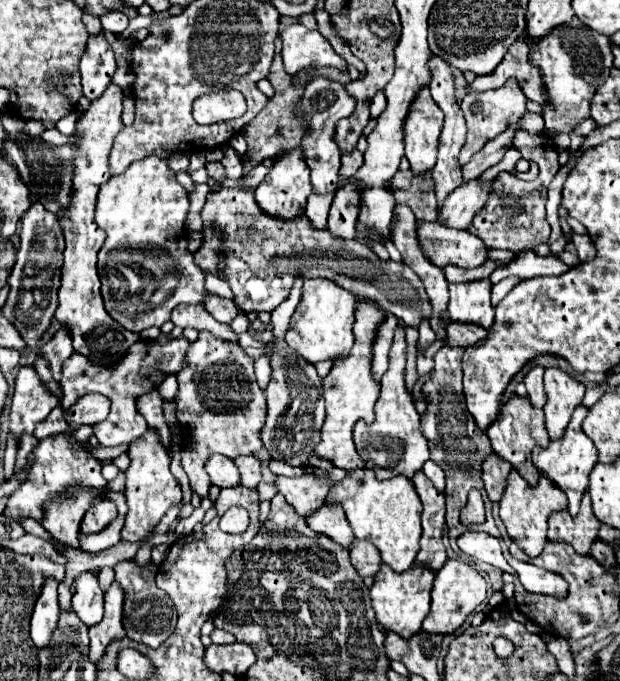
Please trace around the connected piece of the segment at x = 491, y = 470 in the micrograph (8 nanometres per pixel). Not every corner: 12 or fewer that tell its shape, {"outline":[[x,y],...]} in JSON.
{"outline":[[490,454],[482,478],[490,502],[500,502],[512,466]]}

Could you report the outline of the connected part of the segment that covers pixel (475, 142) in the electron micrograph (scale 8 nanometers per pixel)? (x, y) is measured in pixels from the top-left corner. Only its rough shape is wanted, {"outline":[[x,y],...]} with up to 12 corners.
{"outline":[[516,80],[466,94],[460,162],[526,112]]}

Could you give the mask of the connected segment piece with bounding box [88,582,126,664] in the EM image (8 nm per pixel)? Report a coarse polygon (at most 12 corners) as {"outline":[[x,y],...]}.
{"outline":[[114,582],[106,592],[104,620],[90,628],[90,662],[98,664],[122,628],[124,592]]}

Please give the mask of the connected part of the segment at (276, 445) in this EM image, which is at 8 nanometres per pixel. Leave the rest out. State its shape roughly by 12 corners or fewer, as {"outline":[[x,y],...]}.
{"outline":[[266,344],[272,380],[262,442],[304,466],[326,416],[316,368]]}

